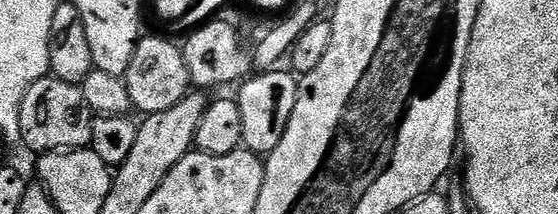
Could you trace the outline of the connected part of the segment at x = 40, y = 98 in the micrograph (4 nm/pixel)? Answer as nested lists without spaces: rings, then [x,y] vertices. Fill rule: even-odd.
[[[45,77],[26,89],[20,110],[19,142],[25,143],[35,153],[84,149],[92,142],[93,118],[94,113],[90,105],[86,105],[84,92],[77,84]]]

